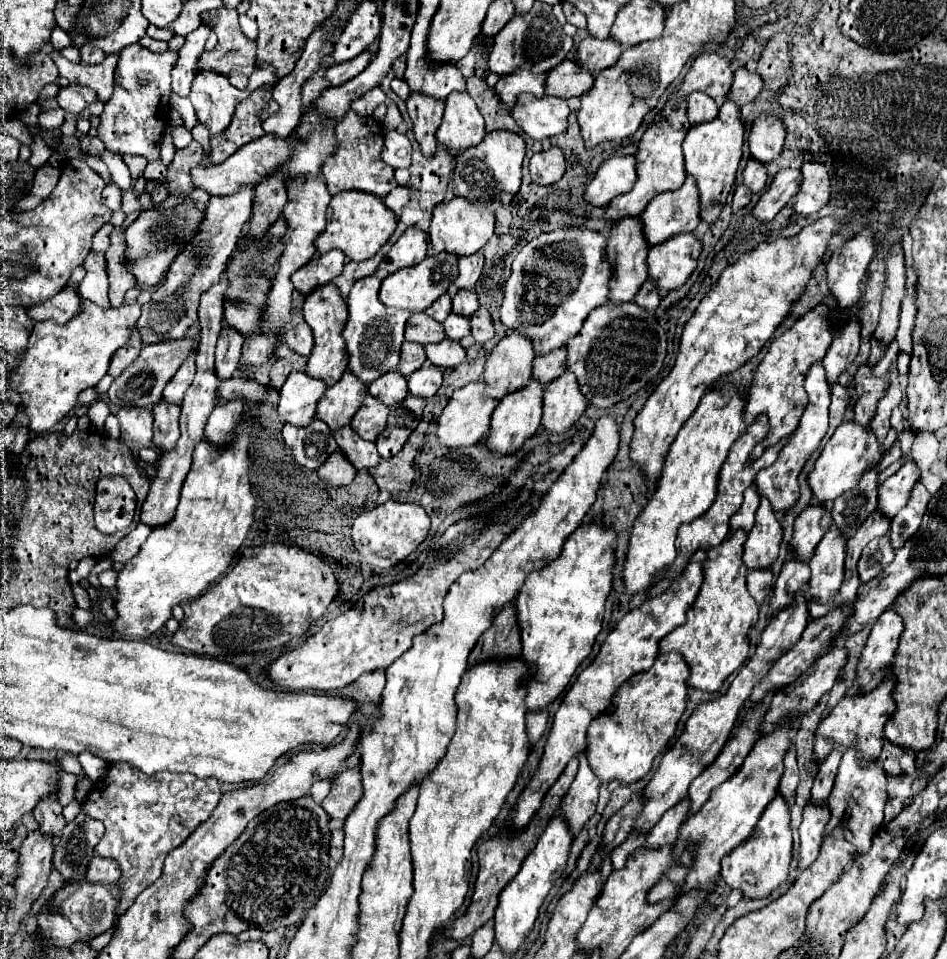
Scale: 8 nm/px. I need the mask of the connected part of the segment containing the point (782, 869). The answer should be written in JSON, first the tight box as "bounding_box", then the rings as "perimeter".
{"bounding_box":[721,793,791,899],"perimeter":[[[777,793],[775,801],[767,805],[763,811],[763,817],[759,817],[759,825],[755,825],[755,833],[743,841],[743,845],[737,845],[727,857],[721,861],[721,877],[731,889],[741,891],[749,899],[767,897],[773,889],[783,885],[789,875],[789,863],[791,863],[791,829],[789,829],[789,807],[785,799]]]}

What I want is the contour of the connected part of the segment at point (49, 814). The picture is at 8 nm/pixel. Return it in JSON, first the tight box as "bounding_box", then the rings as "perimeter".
{"bounding_box":[33,795,67,837],"perimeter":[[[55,795],[45,797],[43,801],[39,801],[39,805],[35,807],[33,815],[35,815],[35,819],[39,823],[39,831],[43,835],[57,837],[63,831],[63,827],[67,825],[67,821],[61,815],[61,805],[59,805]]]}

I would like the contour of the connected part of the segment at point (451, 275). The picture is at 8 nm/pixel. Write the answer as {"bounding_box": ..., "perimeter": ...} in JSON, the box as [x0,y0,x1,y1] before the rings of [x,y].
{"bounding_box":[379,253,457,311],"perimeter":[[[439,253],[435,257],[427,257],[421,263],[413,265],[411,269],[401,269],[399,273],[389,275],[381,283],[379,291],[379,301],[387,307],[397,307],[397,309],[407,309],[407,311],[425,311],[431,307],[431,303],[441,297],[447,287],[455,281],[457,277],[457,259],[451,253]]]}

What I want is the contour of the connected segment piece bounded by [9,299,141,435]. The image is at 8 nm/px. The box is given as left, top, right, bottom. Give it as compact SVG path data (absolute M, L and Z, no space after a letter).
M83 299L83 311L77 317L73 317L67 325L55 325L53 321L35 323L33 331L29 333L29 345L25 353L21 355L17 367L9 371L9 387L21 395L21 409L29 417L27 427L31 433L35 435L49 433L65 415L69 415L69 411L73 411L73 407L77 405L77 395L83 389L95 387L103 379L103 375L109 369L111 355L125 345L125 341L131 335L131 325L137 323L139 315L141 307L137 303L131 307L123 305L119 309L109 307L103 311L95 303Z

